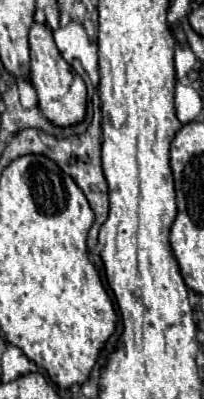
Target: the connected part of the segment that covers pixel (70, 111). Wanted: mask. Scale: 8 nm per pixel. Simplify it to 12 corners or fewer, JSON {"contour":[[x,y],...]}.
{"contour":[[33,24],[31,82],[59,128],[87,114],[87,88],[59,54],[45,24]]}

